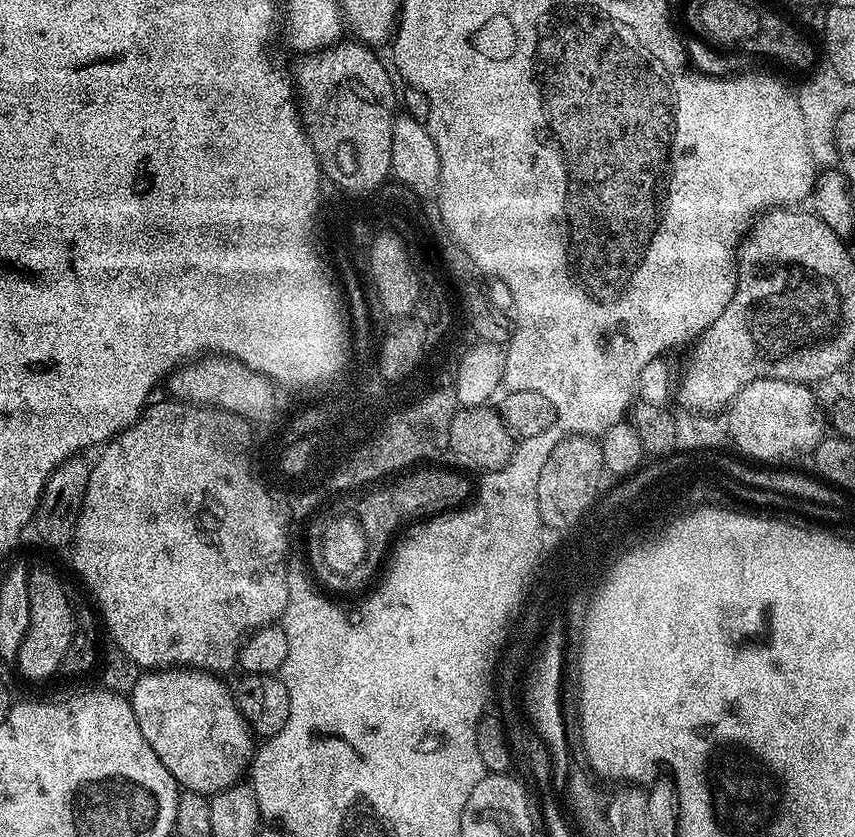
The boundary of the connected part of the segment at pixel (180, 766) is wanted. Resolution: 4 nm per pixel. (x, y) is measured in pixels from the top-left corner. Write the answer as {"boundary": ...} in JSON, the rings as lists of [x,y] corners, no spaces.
{"boundary":[[[148,670],[137,678],[130,703],[134,710],[134,718],[138,718],[138,730],[142,730],[142,738],[150,742],[150,750],[158,754],[162,766],[170,770],[177,785],[189,792],[215,794],[223,788],[231,788],[245,775],[254,755],[254,733],[242,718],[236,705],[236,697],[223,684],[216,674],[199,670]]]}

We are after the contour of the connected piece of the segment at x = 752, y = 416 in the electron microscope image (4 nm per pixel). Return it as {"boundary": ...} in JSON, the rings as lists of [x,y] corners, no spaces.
{"boundary":[[[785,380],[775,383],[758,383],[740,396],[732,414],[732,430],[736,440],[748,449],[749,461],[792,460],[796,452],[811,453],[826,432],[825,417],[820,417],[816,396],[806,384]]]}

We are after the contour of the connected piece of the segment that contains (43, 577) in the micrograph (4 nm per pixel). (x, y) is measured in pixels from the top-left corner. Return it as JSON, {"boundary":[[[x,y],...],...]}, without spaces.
{"boundary":[[[33,567],[28,576],[30,624],[14,664],[15,667],[20,667],[21,674],[28,680],[48,680],[61,671],[57,660],[63,656],[64,648],[70,647],[74,631],[72,604],[68,601],[68,592],[64,589],[63,582],[54,573]]]}

